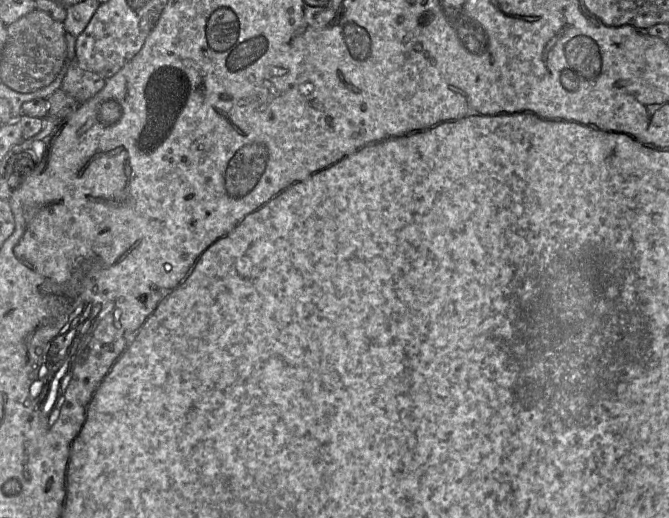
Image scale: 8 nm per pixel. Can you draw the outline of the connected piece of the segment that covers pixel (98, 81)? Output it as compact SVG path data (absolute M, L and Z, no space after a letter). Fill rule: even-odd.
M74 59L68 66L61 89L82 104L96 95L104 87L105 82L106 79L83 69Z

